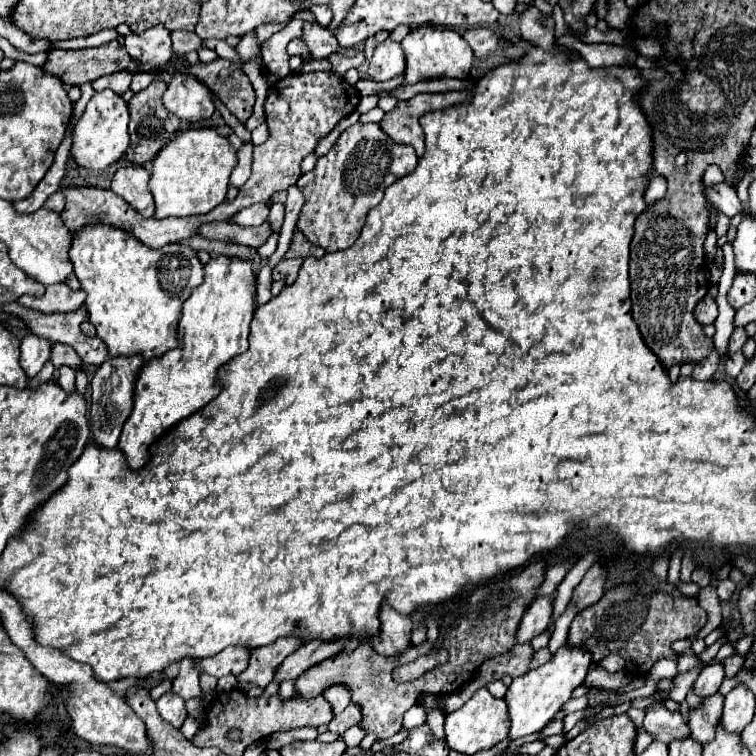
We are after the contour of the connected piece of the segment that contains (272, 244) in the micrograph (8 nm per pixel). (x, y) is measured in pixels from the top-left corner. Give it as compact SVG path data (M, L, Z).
M272 234L268 240L257 249L257 253L263 257L263 259L267 259L267 257L271 257L277 248L278 244L278 234Z

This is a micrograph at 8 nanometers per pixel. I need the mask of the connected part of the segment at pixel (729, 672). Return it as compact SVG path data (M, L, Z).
M733 655L733 657L725 659L725 661L723 661L723 665L725 665L725 675L727 675L727 677L735 677L735 675L741 671L743 661L745 661L745 657L741 657L741 655Z

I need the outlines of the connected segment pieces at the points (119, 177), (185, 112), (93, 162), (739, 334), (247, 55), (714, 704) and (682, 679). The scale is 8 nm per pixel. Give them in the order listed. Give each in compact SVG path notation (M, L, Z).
M123 167L115 173L111 181L111 191L123 197L135 211L139 211L143 217L151 217L155 213L155 201L147 187L149 171L145 167Z
M177 73L171 77L169 87L163 95L163 105L169 113L193 123L209 119L215 111L207 85L187 73Z
M111 89L95 93L73 129L71 157L75 159L75 163L91 171L103 171L105 167L115 163L129 147L127 123L129 123L127 103L117 93L113 93Z
M735 329L733 335L731 335L731 341L729 341L729 353L737 353L741 351L741 347L745 345L745 341L749 339L749 335L745 333L745 329Z
M255 33L243 35L243 37L239 39L239 43L235 45L235 51L237 51L237 55L239 55L239 59L241 59L243 63L259 59L259 57L261 57L261 51L259 51L259 45L257 45L257 41L255 41Z
M721 693L709 695L703 699L703 705L697 709L689 709L689 729L691 737L703 741L709 741L715 737L715 725L721 719L721 709L723 709L724 696Z
M701 665L693 667L693 669L687 671L687 673L679 673L679 675L675 677L675 687L673 687L673 691L669 693L673 701L677 701L677 703L685 701L685 695L687 695L687 691L689 691L689 687L695 683L695 679L697 679L697 675L699 675L699 671L701 671L699 667L701 667Z

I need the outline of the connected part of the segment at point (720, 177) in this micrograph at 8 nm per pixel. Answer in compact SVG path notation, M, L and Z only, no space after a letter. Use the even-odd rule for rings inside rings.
M710 165L703 176L703 184L705 187L712 187L714 184L722 182L725 180L725 177L719 167L716 165Z

